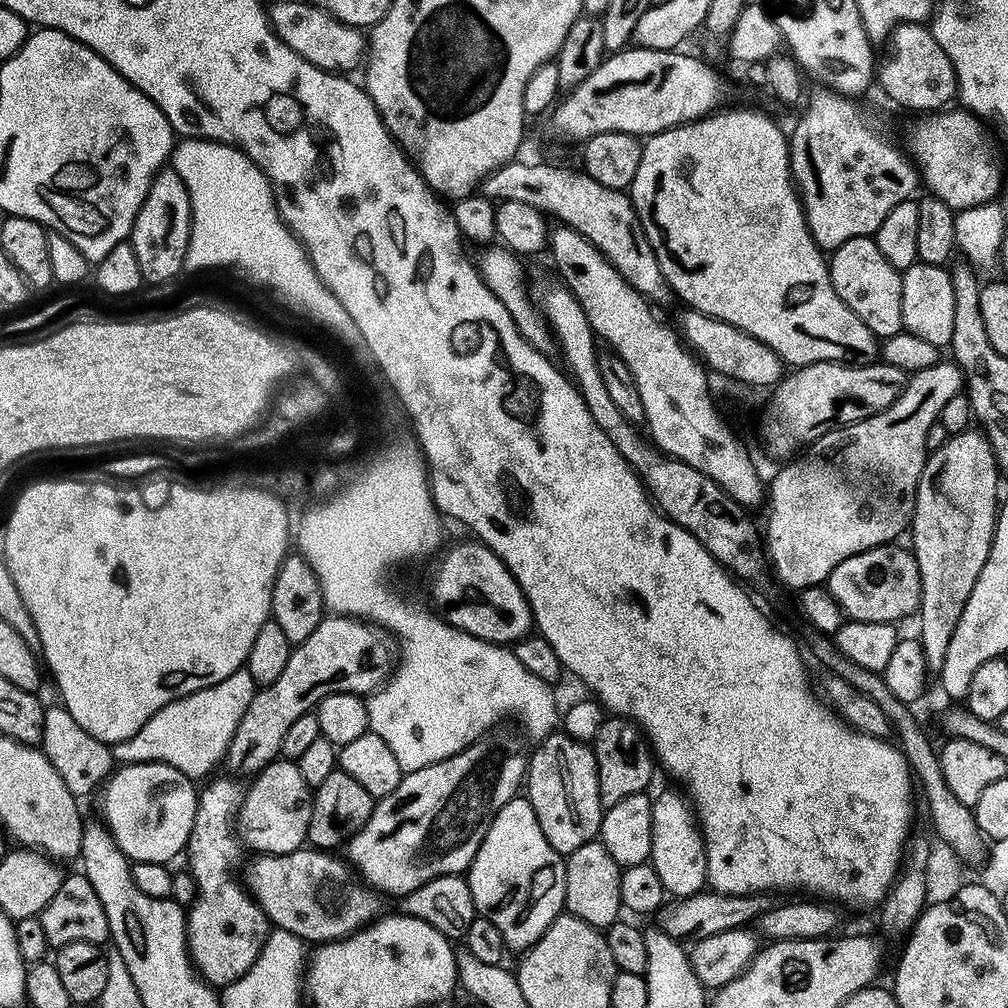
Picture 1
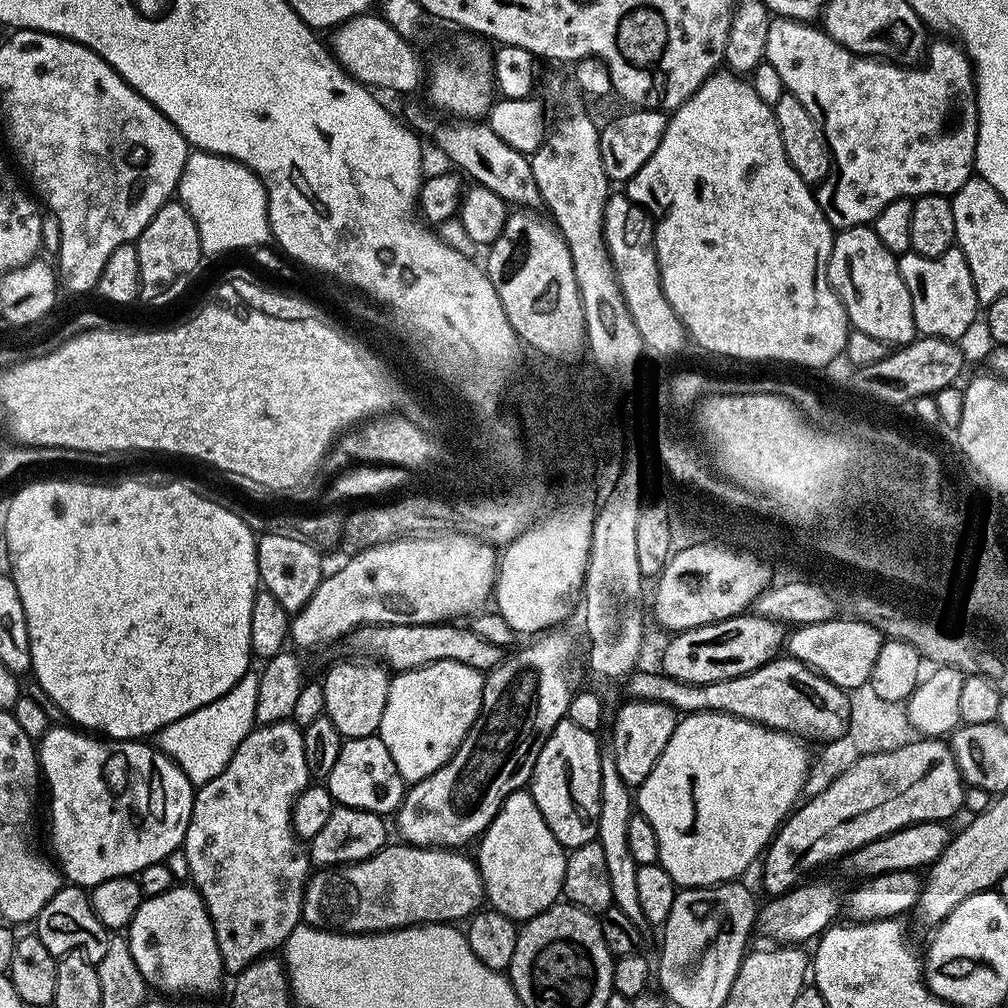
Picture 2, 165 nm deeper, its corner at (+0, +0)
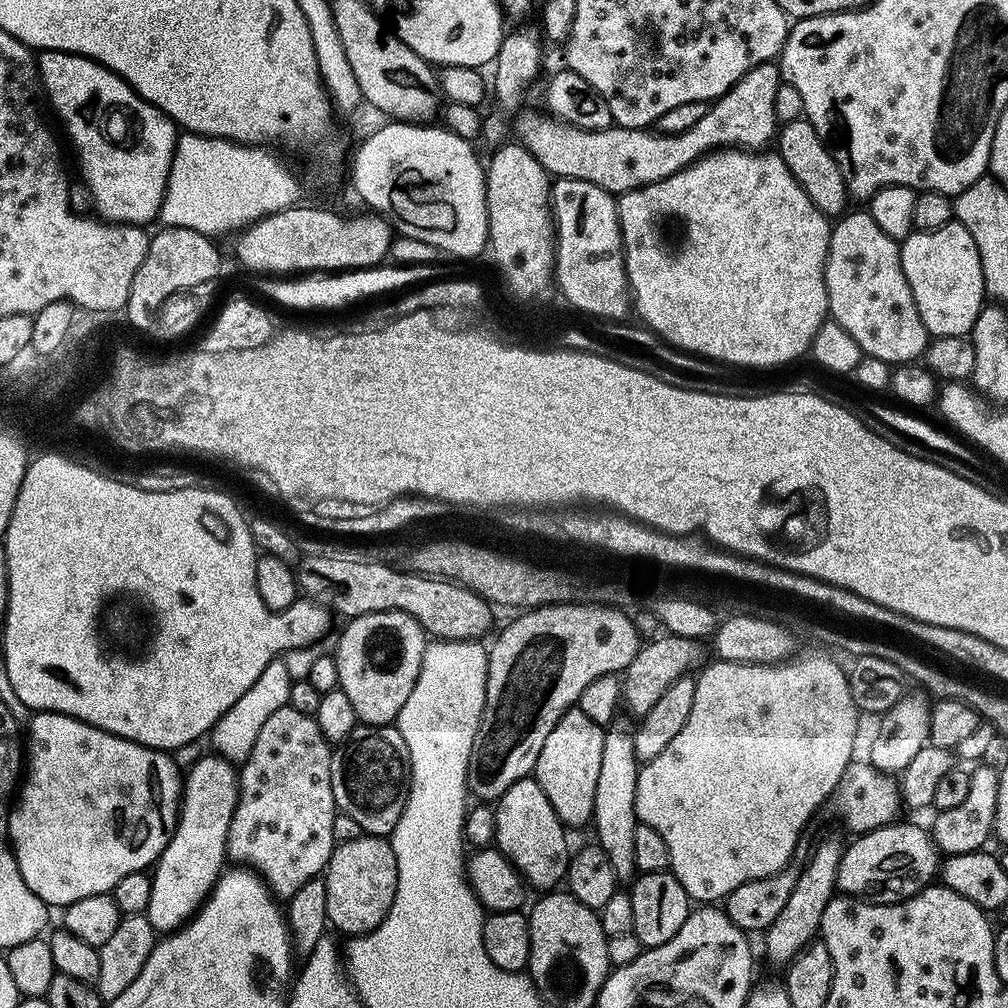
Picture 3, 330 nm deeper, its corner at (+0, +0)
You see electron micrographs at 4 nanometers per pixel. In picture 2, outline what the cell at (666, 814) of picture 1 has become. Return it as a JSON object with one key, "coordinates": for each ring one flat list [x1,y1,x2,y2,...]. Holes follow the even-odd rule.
{"coordinates":[[709,710,685,715,670,734,670,742,666,742,666,750,662,750,654,770,650,770,650,774,639,784,638,791,635,793,634,804,639,815,644,816,646,822,650,822,650,826,654,830,654,838,658,838,658,854,660,855,658,863,666,870,666,874,670,874,670,878,681,889,711,888,714,884,726,884,743,877,740,875,755,860,757,863,758,857,771,844,772,837,776,835,776,829,788,819,805,791,805,780,808,778,809,765,807,759,804,760,795,751,797,741,788,733,779,730,771,731,769,736,763,734,759,729,751,728,751,722,751,720,741,720,740,717,732,715,731,712]]}

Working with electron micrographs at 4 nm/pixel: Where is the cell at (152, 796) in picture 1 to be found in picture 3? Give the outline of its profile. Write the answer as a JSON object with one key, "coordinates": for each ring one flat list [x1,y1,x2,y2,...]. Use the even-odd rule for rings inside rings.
{"coordinates":[[36,712,35,715,28,720,26,724,28,729,28,736,26,732,26,775,22,780,22,787,18,792,18,799,15,801,14,807,8,813,8,839,12,846,12,851,16,853,16,861,18,862,18,870,22,874,22,878,26,882,26,886,30,886,30,890,34,890,34,894,38,894,38,898,42,898,42,902,49,906,63,906,70,902,78,902,78,898,90,898,90,894,102,894,103,892,111,893,113,888,118,882,121,882,122,878,128,874,134,874,135,872,143,872,151,869,159,860,162,850,166,850,166,846,170,842,172,832,176,828,176,818,180,814,180,798,182,795,182,772,176,769,176,764,171,760,167,751,159,748,147,748,141,744,135,744,129,740,123,740,120,736,111,736,108,732,103,732,97,728,91,728,89,724,83,724,81,720,75,720,72,716,64,716,61,712]]}

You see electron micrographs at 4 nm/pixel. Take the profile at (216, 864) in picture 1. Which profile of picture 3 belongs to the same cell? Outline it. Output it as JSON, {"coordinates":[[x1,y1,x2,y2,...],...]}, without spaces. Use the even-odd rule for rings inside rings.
{"coordinates":[[292,707,274,710,274,714,266,718,254,741,254,750,239,765,240,793,230,818,226,853,229,861,236,860,232,862,255,872,268,885,269,892,284,902,291,900,306,882,317,879,327,869,337,845,334,824,338,809,330,782,333,749,322,730,318,730,315,715,308,713,307,716]]}

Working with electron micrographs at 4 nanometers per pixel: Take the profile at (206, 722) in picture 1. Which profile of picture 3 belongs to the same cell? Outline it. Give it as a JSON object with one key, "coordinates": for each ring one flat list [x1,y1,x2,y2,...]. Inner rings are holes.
{"coordinates":[[277,658,269,660,266,670,258,674,258,682,222,714,222,718,214,725,210,733,210,741,214,747,215,755,223,756,225,760,233,762,243,762,248,759,254,750,254,741,258,738,258,733,262,731,262,725,274,710,285,707,292,696,292,676,288,673,288,668,282,662,283,659]]}

